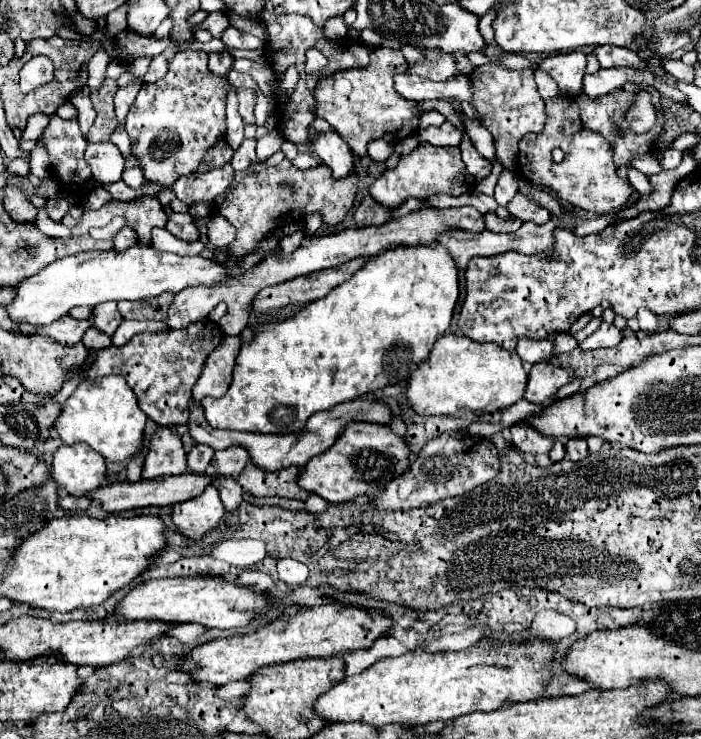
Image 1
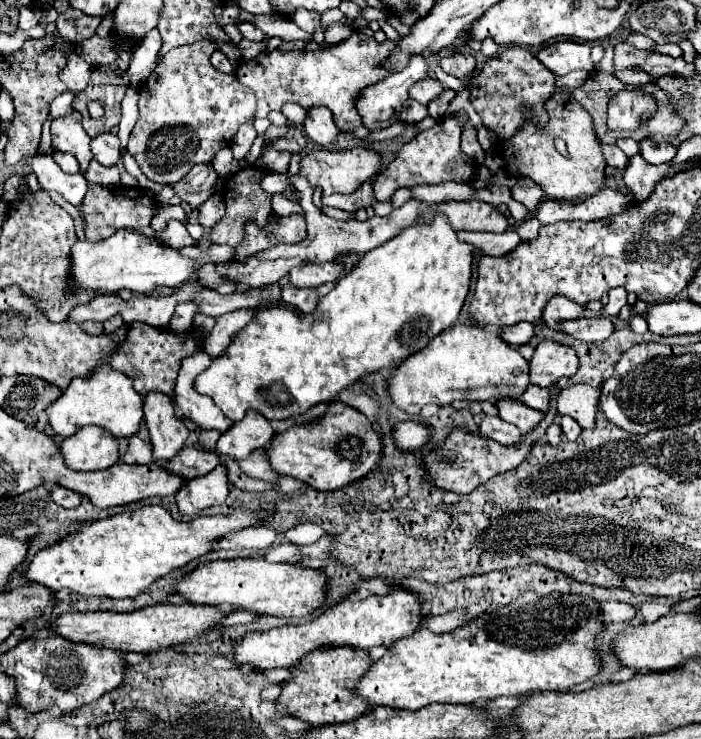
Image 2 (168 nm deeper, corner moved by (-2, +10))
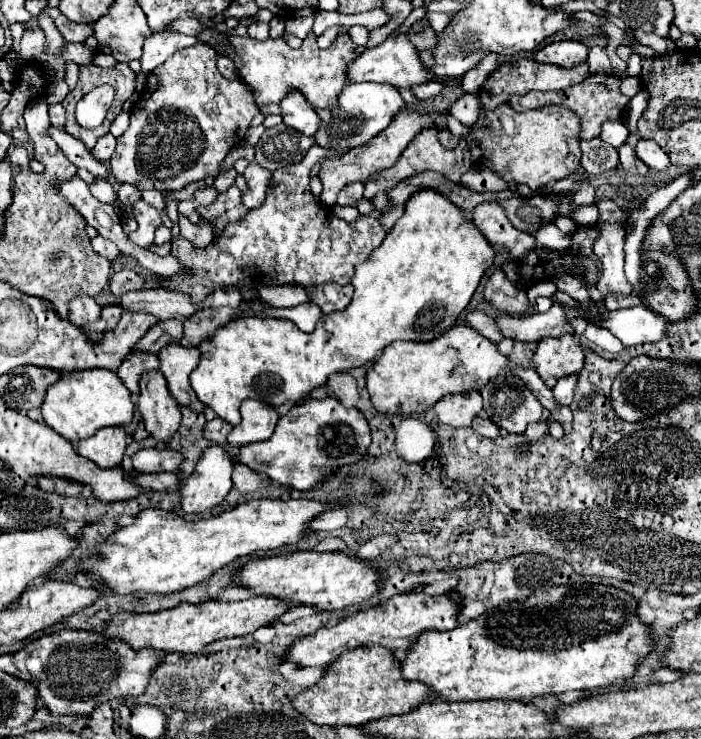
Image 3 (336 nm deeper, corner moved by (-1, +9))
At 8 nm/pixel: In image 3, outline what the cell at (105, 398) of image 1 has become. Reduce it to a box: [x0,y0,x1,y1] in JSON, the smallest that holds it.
[41,370,133,442]

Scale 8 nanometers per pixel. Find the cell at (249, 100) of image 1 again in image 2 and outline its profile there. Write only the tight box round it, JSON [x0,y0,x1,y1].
[236,31,396,131]

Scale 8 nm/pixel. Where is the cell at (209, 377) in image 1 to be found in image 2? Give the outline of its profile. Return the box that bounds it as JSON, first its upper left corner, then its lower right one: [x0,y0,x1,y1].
[202,307,260,357]

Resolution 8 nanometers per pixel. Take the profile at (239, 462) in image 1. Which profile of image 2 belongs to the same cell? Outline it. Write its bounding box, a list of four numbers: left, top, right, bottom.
[216,411,274,461]

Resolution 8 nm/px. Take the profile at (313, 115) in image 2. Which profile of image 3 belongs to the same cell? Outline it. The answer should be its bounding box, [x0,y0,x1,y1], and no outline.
[281,92,319,136]

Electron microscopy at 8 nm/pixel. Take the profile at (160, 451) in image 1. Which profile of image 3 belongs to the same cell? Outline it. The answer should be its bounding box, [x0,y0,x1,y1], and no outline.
[137,372,181,444]

